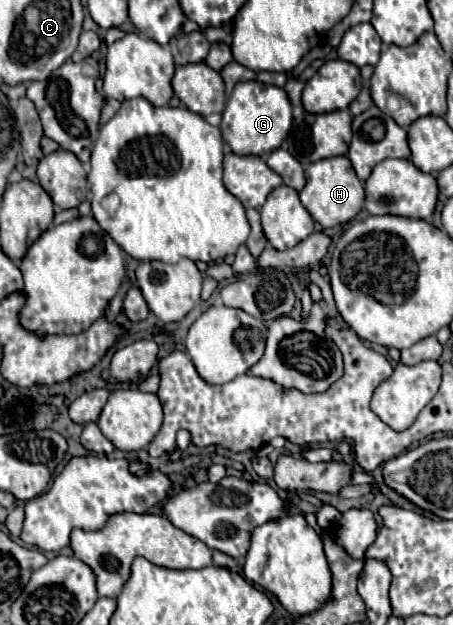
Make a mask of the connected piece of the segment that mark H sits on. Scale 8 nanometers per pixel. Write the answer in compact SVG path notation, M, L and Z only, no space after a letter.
M330 157L312 163L306 169L306 187L300 191L300 201L308 209L314 221L318 221L324 229L350 223L362 209L364 203L364 185L356 177L348 157Z

